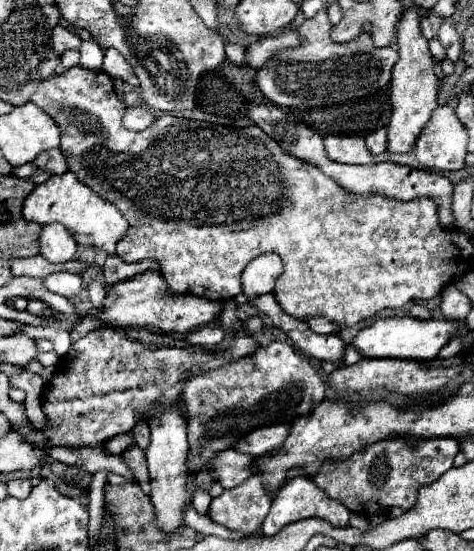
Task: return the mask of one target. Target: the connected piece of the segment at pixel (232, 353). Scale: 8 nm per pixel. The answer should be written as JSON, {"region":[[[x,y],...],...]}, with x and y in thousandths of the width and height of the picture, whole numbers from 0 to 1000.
{"region":[[[209,595],[175,610],[167,621],[150,624],[141,646],[133,646],[120,664],[108,693],[95,701],[95,726],[91,726],[91,748],[108,770],[103,780],[91,780],[108,806],[116,809],[200,809],[217,806],[222,799],[276,784],[293,759],[310,759],[310,744],[323,730],[357,733],[382,719],[386,693],[399,679],[411,679],[416,672],[445,672],[462,668],[479,657],[496,657],[513,646],[530,646],[542,632],[542,617],[534,610],[500,610],[479,635],[445,639],[445,635],[382,635],[382,632],[319,632],[302,628],[293,621],[272,617],[259,603],[238,595]]]}

